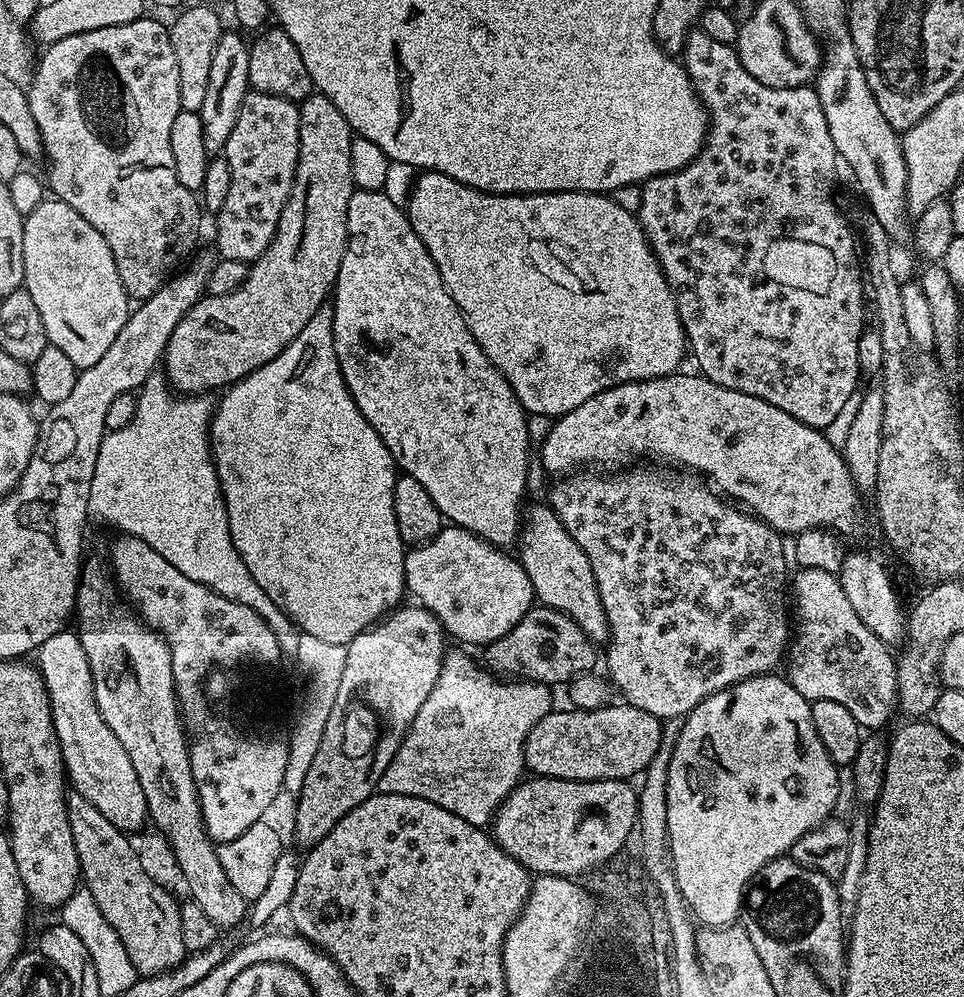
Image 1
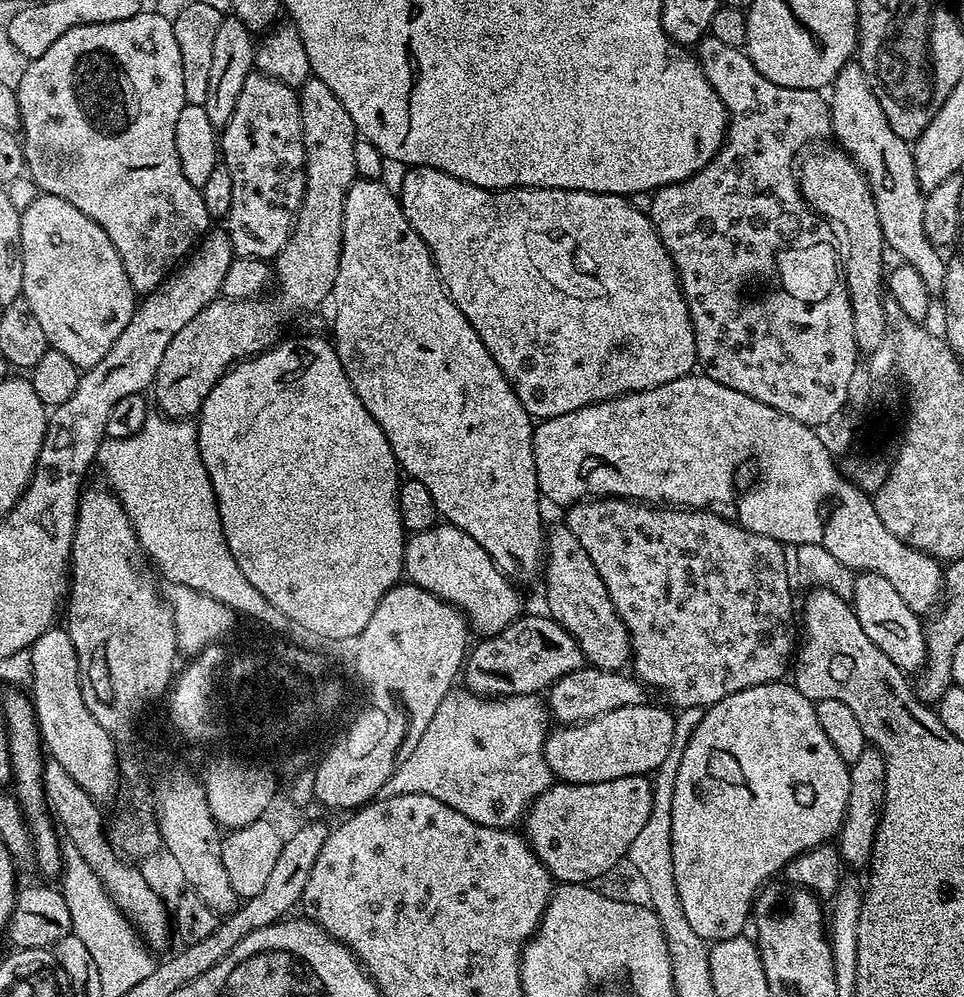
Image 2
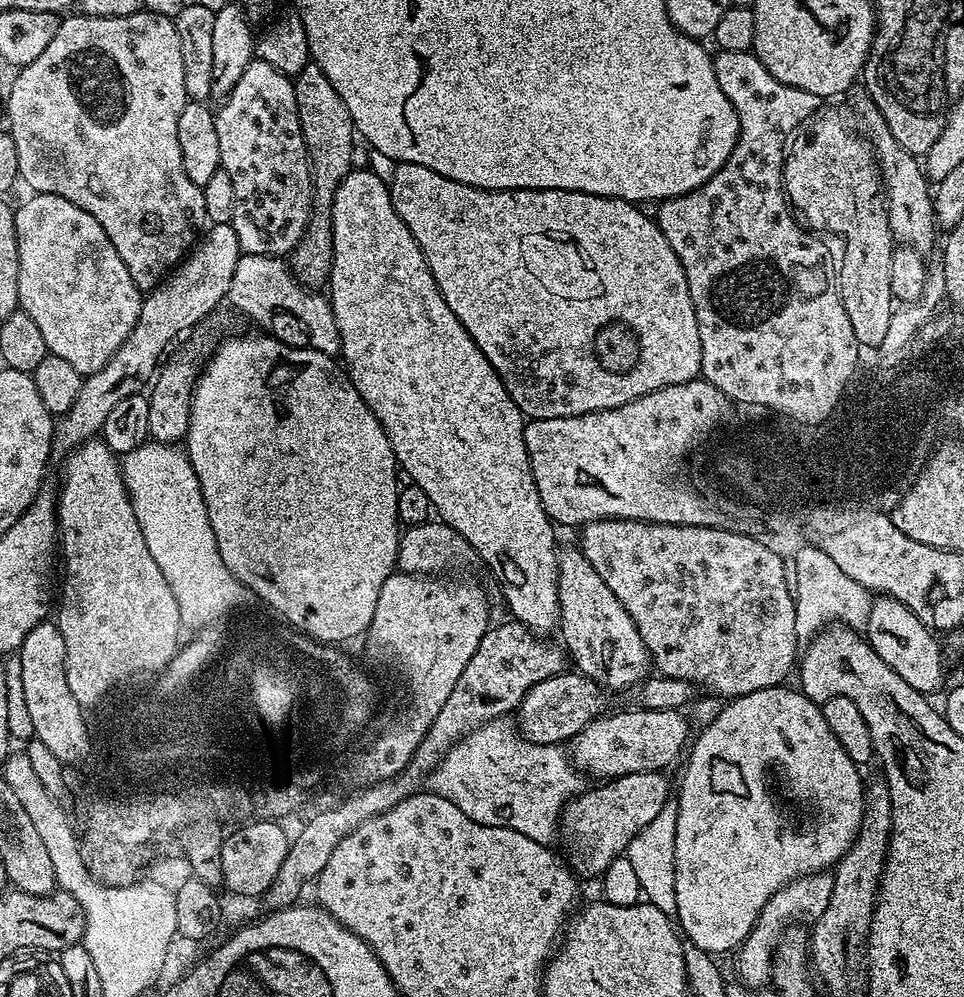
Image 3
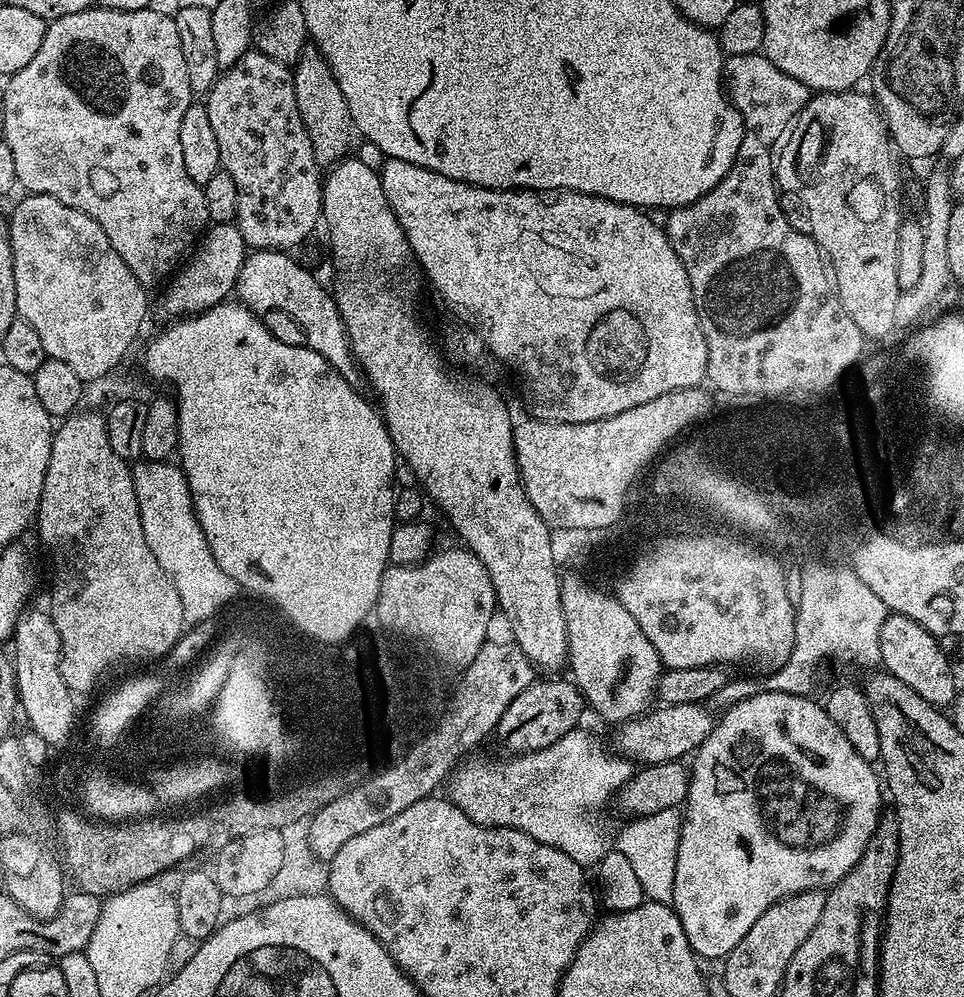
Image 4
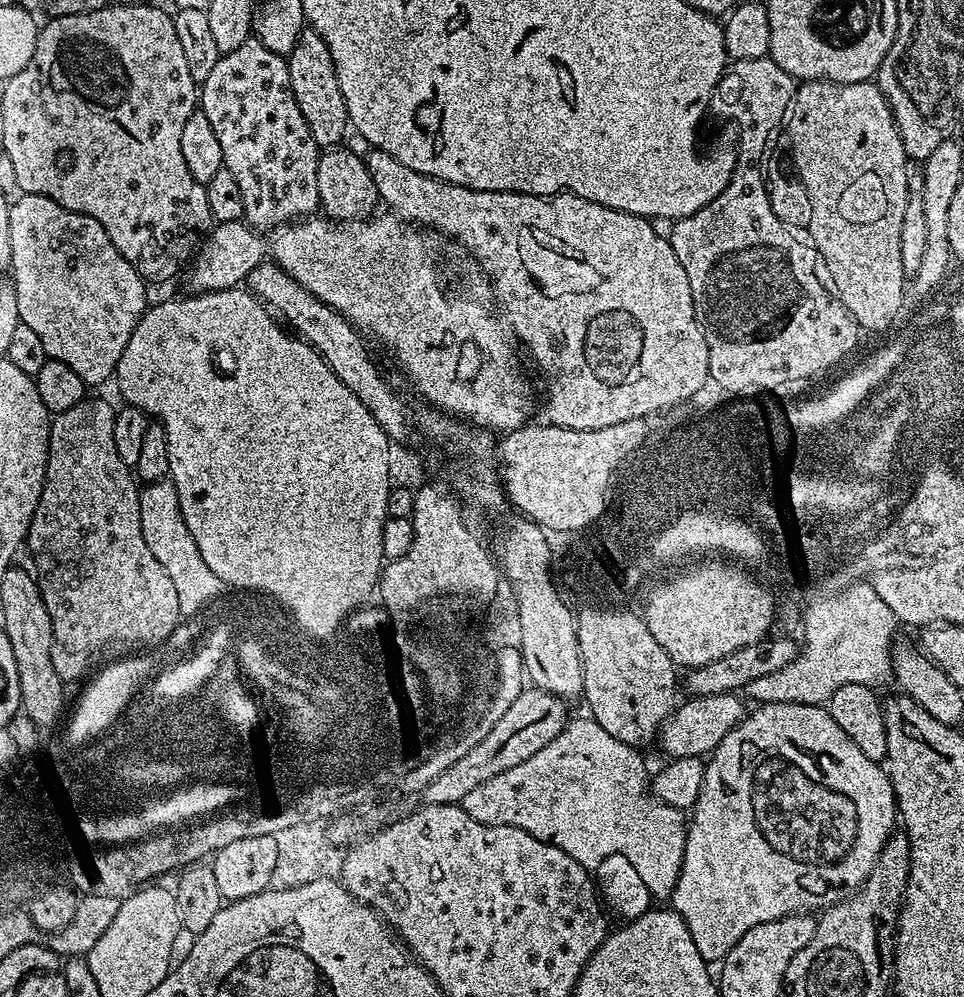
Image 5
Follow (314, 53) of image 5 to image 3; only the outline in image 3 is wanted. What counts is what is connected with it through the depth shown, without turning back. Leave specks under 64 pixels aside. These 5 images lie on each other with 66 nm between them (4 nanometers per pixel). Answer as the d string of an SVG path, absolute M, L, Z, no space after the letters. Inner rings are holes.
M310 62L294 77L294 98L298 102L298 118L308 147L308 161L312 164L314 191L312 217L308 219L303 238L290 253L290 267L300 283L320 286L332 272L332 203L340 180L354 168L354 129L346 102L338 98L338 90L330 86L330 78L322 74L317 64Z

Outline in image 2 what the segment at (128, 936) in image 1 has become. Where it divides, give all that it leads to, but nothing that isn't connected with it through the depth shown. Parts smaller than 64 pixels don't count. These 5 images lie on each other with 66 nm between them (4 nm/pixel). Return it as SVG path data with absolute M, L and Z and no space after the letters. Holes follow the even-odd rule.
M53 759L44 765L44 796L59 831L76 847L78 854L86 858L90 870L94 870L110 899L140 933L140 939L152 950L166 947L168 935L171 937L174 932L170 923L169 905L161 901L158 894L146 884L139 867L125 859L114 847L106 831L106 818L104 820L100 813L101 805L90 794L86 794L86 790L82 790L82 786L78 786L78 782L74 782L64 767L58 766L58 762Z

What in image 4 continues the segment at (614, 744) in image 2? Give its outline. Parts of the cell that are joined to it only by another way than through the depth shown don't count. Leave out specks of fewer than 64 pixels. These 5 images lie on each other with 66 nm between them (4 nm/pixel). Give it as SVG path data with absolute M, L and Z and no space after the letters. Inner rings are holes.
M704 704L653 707L634 720L626 720L615 729L615 751L640 766L661 764L671 760L683 761L684 755L695 753L706 742L714 723L713 713Z

